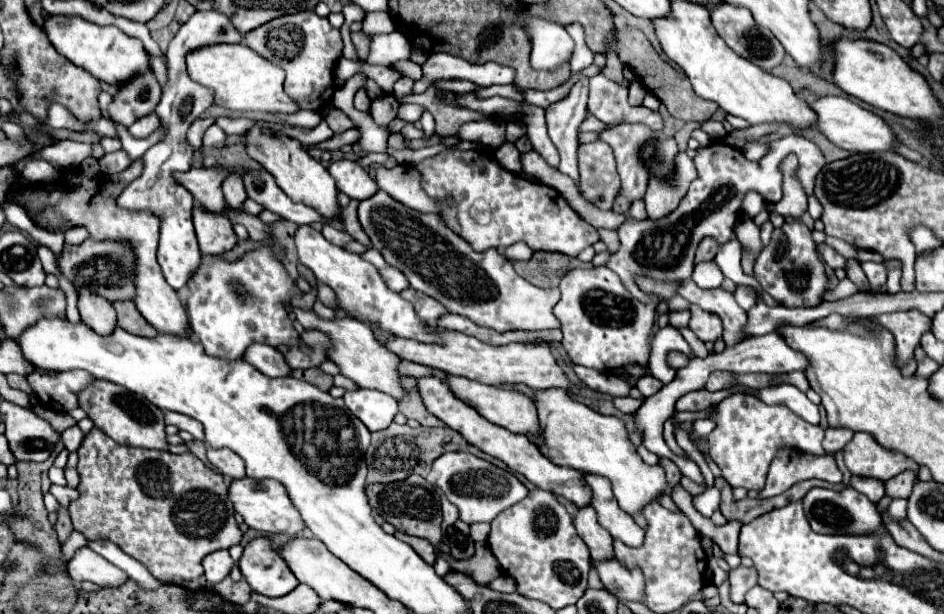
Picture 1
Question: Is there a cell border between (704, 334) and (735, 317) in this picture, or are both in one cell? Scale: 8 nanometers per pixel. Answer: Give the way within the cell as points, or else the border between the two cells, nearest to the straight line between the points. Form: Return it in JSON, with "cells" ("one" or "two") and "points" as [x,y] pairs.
{"cells":"two","points":[[690,304],[699,305],[702,309],[704,309],[704,311],[715,313],[718,317],[720,317],[723,323],[722,338]]}

